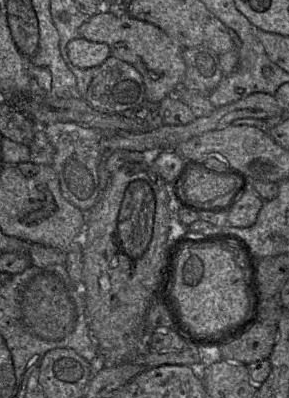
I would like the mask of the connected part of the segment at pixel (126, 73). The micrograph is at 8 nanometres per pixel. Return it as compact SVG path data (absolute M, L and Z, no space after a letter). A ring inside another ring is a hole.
M111 55L97 68L84 100L97 111L122 114L142 105L145 84L132 65Z

